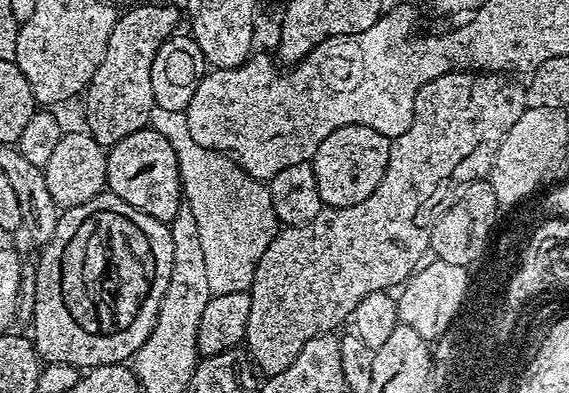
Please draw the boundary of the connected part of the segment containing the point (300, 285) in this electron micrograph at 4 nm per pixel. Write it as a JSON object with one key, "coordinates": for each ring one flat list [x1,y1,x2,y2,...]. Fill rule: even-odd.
{"coordinates":[[456,72,429,80,415,97,413,124,391,143,385,176,381,176,373,196,349,208,324,208,309,224,283,226,276,233,257,264,249,291,251,308,245,346,264,375,285,372,309,340,338,331,338,326,354,315,357,304,369,292,394,291,415,273,417,260,431,248,433,228,439,217,451,207,464,186,490,175,501,140,527,109,524,83,511,78,514,77,503,72]]}

